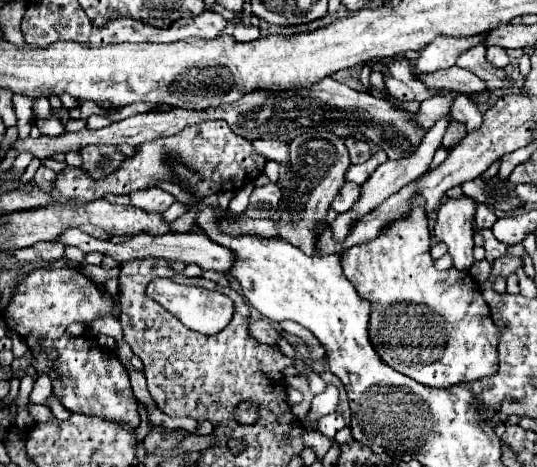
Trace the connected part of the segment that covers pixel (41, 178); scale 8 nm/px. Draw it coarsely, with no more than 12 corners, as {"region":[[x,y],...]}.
{"region":[[39,166],[33,180],[41,190],[51,192],[57,174]]}

